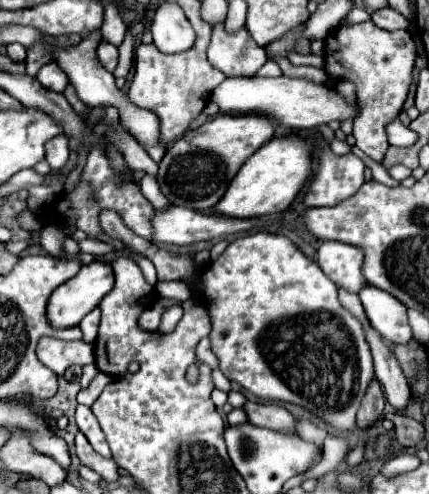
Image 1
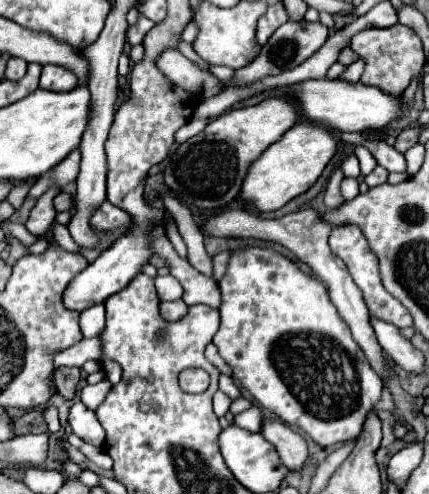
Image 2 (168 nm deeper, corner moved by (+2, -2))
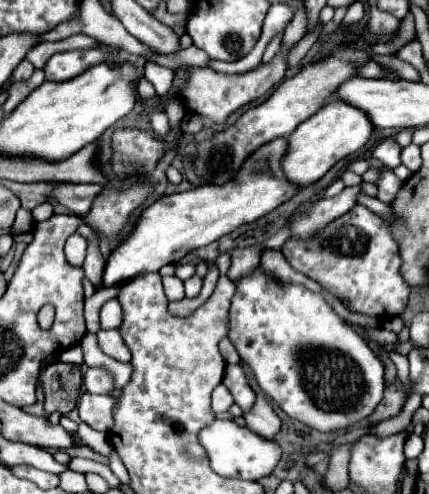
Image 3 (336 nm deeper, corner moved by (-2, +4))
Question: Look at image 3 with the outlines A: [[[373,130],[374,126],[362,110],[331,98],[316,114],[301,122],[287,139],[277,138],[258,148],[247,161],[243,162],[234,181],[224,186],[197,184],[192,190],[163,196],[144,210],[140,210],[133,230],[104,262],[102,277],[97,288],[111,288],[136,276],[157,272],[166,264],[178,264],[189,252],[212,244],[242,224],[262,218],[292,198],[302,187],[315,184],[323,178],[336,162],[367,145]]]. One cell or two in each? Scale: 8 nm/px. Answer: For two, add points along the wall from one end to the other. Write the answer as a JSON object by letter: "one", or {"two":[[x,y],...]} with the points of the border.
{"A":{"two":[[286,139],[285,151],[280,159],[281,173],[290,183],[300,188]]}}

